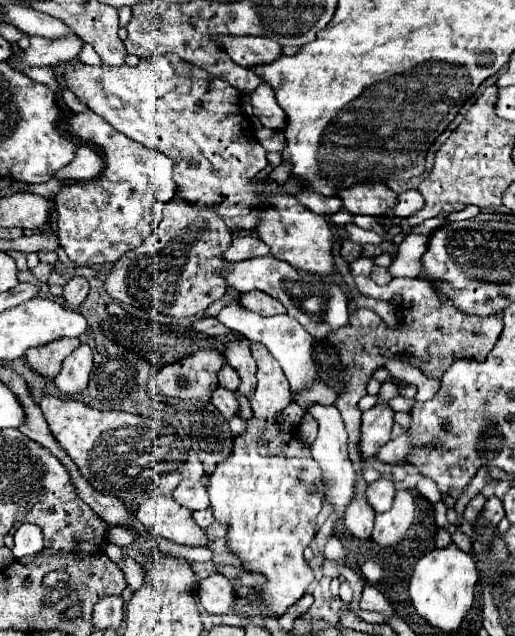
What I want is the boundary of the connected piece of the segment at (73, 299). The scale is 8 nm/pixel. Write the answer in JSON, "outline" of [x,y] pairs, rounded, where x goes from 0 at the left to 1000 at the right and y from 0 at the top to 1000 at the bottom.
{"outline":[[[140,437],[128,450],[124,450],[124,459],[120,459],[120,465],[124,465],[124,481],[132,484],[132,487],[148,487],[159,475],[163,475],[163,469],[167,469],[167,462],[171,462],[171,443],[167,443],[167,437]]]}

